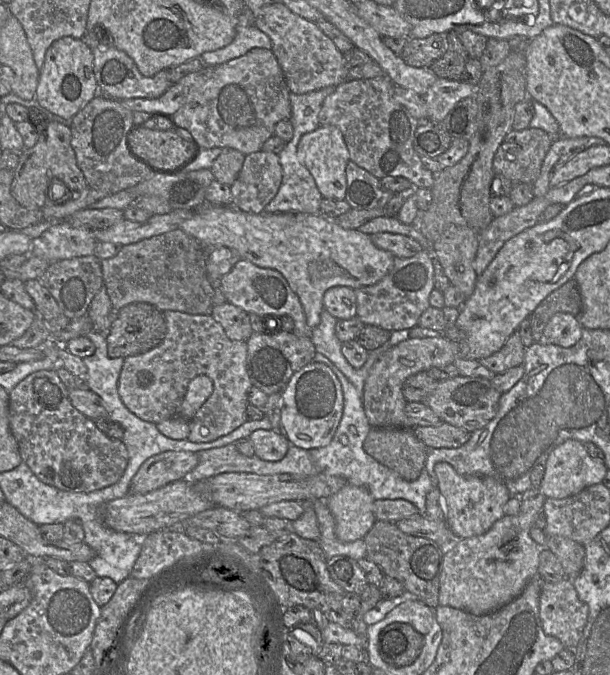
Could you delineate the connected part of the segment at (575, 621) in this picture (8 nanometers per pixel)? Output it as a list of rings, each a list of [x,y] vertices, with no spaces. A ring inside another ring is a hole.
[[[564,579],[558,583],[543,582],[539,609],[544,633],[559,639],[563,646],[569,649],[575,649],[578,645],[589,616],[589,607],[578,597],[572,580]]]

